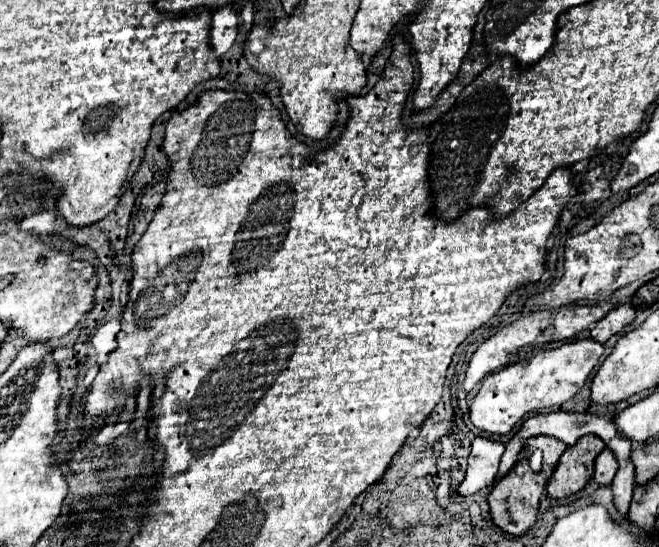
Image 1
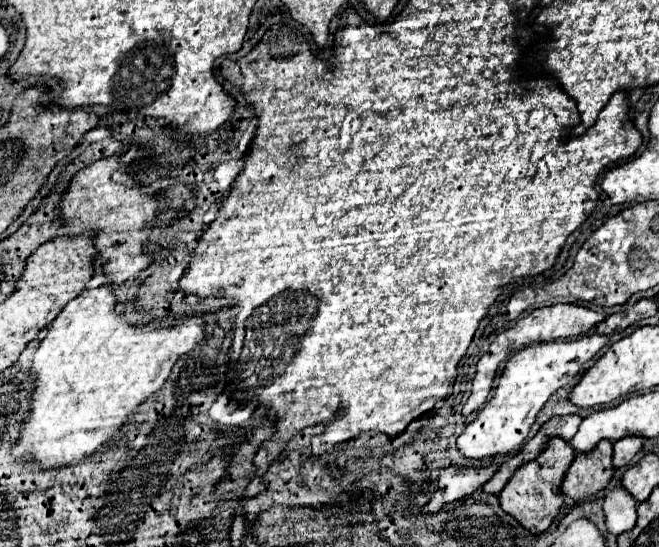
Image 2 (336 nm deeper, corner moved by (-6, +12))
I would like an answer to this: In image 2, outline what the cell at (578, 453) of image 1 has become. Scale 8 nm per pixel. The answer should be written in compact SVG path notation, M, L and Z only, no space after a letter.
M600 440L594 450L576 454L572 466L564 476L562 492L572 500L584 500L604 490L612 474L612 442Z

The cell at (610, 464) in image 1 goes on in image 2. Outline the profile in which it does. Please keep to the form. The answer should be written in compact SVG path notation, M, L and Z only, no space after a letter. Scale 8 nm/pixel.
M628 436L628 438L616 440L614 442L614 460L612 460L614 468L622 468L622 466L630 464L640 448L642 448L642 438L638 438L638 436Z

